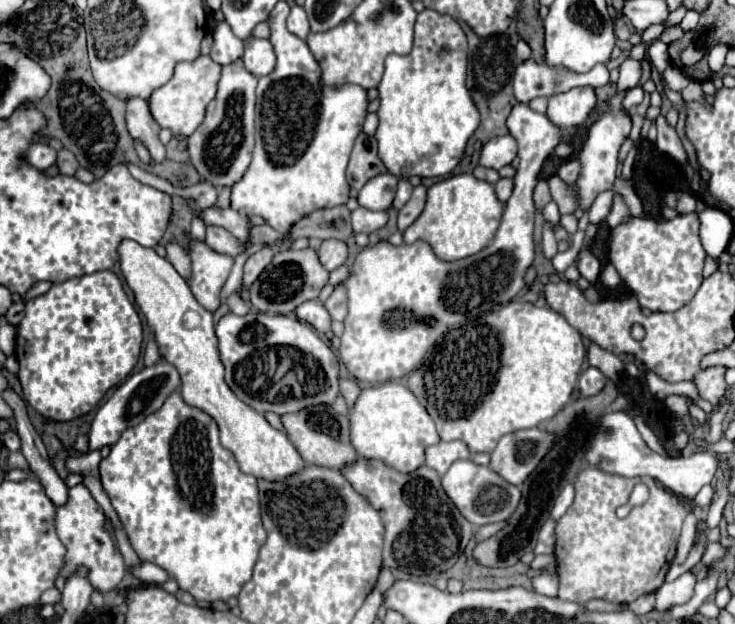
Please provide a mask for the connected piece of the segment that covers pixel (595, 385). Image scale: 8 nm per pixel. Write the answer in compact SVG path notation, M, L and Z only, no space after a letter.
M588 367L588 369L580 375L580 379L578 379L578 387L580 387L580 393L582 393L584 397L598 395L604 385L606 385L606 377L604 377L596 367Z

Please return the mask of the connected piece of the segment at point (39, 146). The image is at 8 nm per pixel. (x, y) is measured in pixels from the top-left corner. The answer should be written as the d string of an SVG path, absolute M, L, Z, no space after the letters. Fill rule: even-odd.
M34 143L24 157L28 159L30 165L34 165L40 171L44 171L52 163L56 163L56 151L50 145L46 145L46 143Z

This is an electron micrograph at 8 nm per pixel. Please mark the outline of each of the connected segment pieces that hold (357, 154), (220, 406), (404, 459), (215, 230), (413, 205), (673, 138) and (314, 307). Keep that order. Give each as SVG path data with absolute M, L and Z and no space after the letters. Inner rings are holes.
M360 133L354 141L350 163L346 169L348 183L352 189L362 189L366 185L366 181L370 181L372 177L376 177L380 173L386 173L386 167L378 157L376 139Z
M122 241L118 251L122 275L128 287L134 291L136 303L156 335L160 355L180 371L182 399L188 405L202 409L218 423L222 445L234 453L244 473L266 481L284 481L284 477L300 473L306 463L286 433L274 429L262 417L262 413L240 401L224 383L224 367L218 359L218 341L214 335L212 313L194 299L188 283L176 273L172 263L160 257L154 249L142 247L136 241ZM190 311L196 315L194 327L186 325L186 315Z
M398 381L362 389L348 413L348 421L350 441L360 457L380 459L402 473L412 473L424 465L424 449L440 441L434 421L430 419L424 405L420 405L416 395Z
M206 227L206 245L216 253L224 253L230 257L236 257L250 247L250 243L240 245L240 241L236 241L236 237L232 237L232 233L222 227Z
M418 185L412 193L412 199L400 209L400 215L398 215L398 229L404 231L408 225L412 225L416 221L416 217L422 213L426 205L426 187L424 185Z
M662 115L656 119L656 127L658 127L656 147L658 147L662 153L670 155L678 165L686 167L686 165L688 165L688 153L686 153L682 141L680 141L676 129L670 127Z
M306 301L306 303L302 303L298 309L296 309L296 315L298 315L298 319L300 321L306 321L306 323L310 323L316 331L320 331L320 333L326 333L326 331L330 331L330 317L328 317L328 311L324 309L324 305L322 303L318 303L318 301Z

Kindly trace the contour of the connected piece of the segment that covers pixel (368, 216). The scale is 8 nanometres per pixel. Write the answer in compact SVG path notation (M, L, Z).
M358 207L352 211L352 229L354 233L372 233L380 227L384 227L388 221L386 211L370 211L364 207Z

